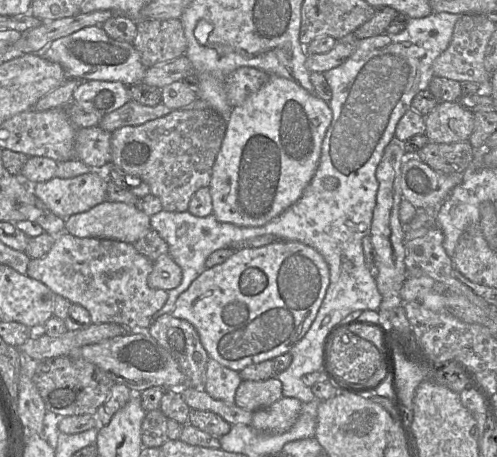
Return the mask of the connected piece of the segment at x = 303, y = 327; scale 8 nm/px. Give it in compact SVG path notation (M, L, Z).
M276 240L260 248L240 247L223 263L205 269L178 296L170 315L192 324L210 358L240 372L247 366L290 352L311 327L329 282L329 267L325 259L303 243Z

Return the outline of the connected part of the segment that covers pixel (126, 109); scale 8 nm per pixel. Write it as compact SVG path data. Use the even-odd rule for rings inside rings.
M133 100L128 101L120 108L104 115L98 127L112 133L124 126L138 126L148 121L163 117L173 110L166 107L162 102L156 106L146 106Z

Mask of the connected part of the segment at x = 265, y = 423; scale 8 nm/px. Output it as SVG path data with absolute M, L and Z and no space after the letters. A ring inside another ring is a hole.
M282 397L267 408L253 412L251 426L264 434L281 434L296 422L303 402L293 397Z

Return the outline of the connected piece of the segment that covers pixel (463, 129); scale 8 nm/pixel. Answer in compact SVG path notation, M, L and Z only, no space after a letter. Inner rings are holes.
M457 101L438 102L425 116L425 133L429 142L457 143L469 139L474 128L474 114Z

